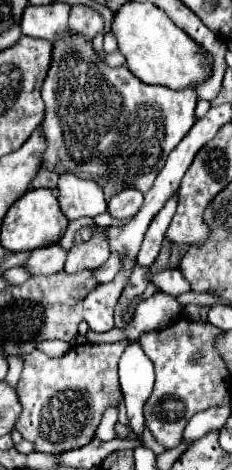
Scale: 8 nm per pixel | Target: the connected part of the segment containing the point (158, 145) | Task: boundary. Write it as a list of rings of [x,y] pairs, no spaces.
[[[70,34],[66,40],[54,42],[52,66],[42,86],[42,98],[46,104],[44,116],[44,136],[48,150],[44,152],[42,166],[62,172],[72,172],[80,178],[94,180],[102,190],[106,200],[112,200],[120,190],[134,188],[148,192],[154,184],[158,172],[162,170],[168,154],[178,146],[178,142],[194,126],[196,90],[172,90],[166,86],[150,86],[136,78],[126,66],[110,68],[84,38]]]

